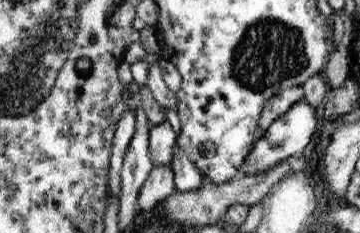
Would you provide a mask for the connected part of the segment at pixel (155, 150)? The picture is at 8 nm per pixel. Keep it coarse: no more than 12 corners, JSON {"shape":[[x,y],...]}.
{"shape":[[168,121],[149,132],[153,168],[171,166],[176,146]]}

